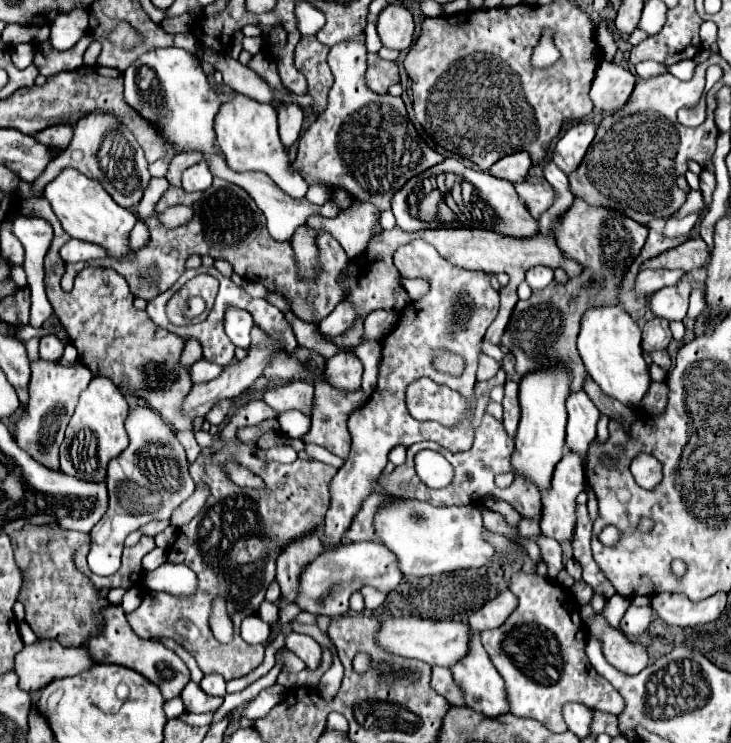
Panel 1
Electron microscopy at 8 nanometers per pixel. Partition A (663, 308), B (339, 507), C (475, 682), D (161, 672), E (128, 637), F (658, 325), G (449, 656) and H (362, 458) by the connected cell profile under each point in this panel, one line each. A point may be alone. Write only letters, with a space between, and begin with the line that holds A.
A
B H
C
D E
F
G

